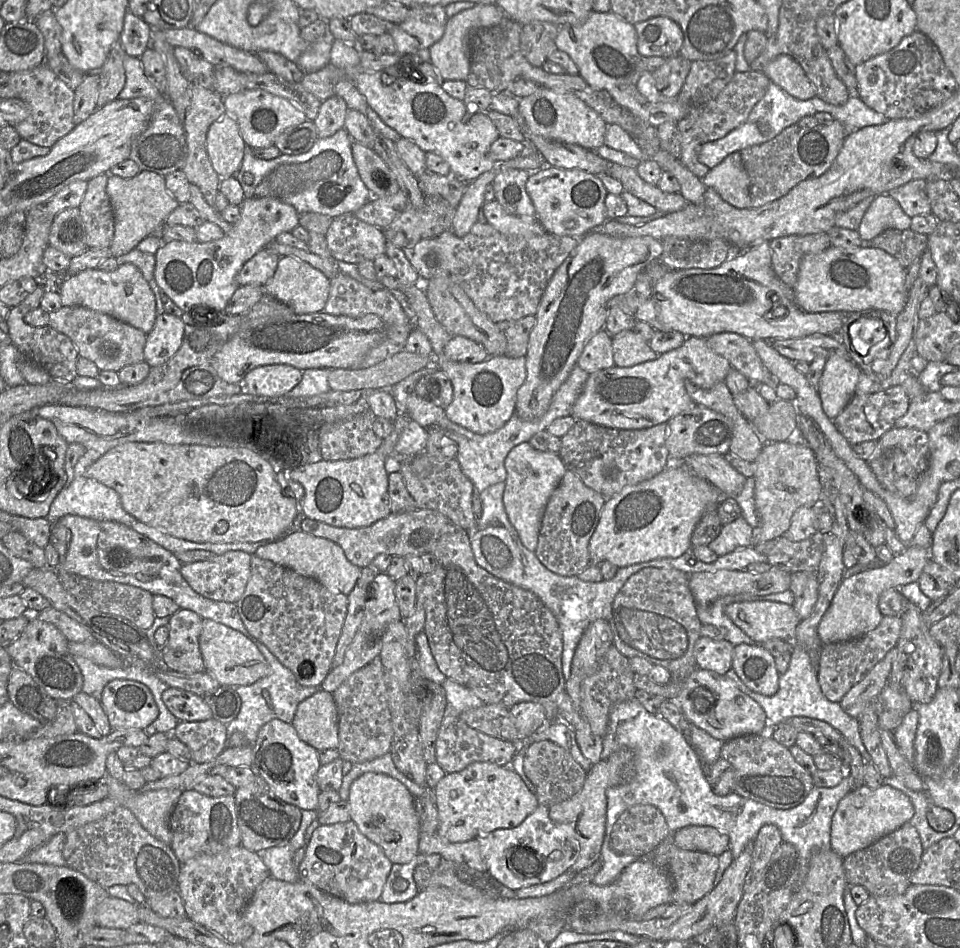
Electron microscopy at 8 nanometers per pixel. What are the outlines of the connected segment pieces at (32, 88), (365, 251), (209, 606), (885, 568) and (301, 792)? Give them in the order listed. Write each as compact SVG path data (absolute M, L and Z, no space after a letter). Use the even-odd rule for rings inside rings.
M47 64L9 73L6 84L13 88L17 93L17 98L29 104L31 109L30 115L15 126L15 130L22 139L38 146L51 148L76 126L73 121L75 91L60 80Z
M353 214L334 217L325 239L331 258L337 262L373 262L386 250L383 230L359 220Z
M68 514L60 517L58 522L72 531L72 538L63 564L59 564L62 565L64 571L93 580L127 584L144 589L152 595L166 596L172 599L181 609L191 610L198 614L202 619L210 619L240 631L257 646L257 643L252 639L252 635L248 632L241 620L236 603L211 600L195 592L181 575L180 569L182 563L173 553L148 537L115 521L100 521ZM84 548L92 549L92 553L85 556L83 554Z
M910 545L904 554L894 556L888 564L844 578L818 626L823 645L856 639L874 630L883 618L878 607L880 595L885 590L917 582L930 559L929 549Z
M273 719L264 724L253 744L255 760L253 769L268 784L270 790L282 801L301 810L318 810L321 792L316 775L321 767L319 751L303 742L292 724Z

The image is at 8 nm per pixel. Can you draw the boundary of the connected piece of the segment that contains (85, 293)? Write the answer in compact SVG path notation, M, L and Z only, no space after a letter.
M133 264L119 265L113 271L87 269L64 279L59 291L62 306L82 306L112 316L145 334L154 327L157 317L153 291L141 271Z

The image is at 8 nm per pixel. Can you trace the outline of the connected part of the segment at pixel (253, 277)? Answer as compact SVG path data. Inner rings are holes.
M264 247L246 261L236 276L240 286L264 285L277 268L280 255Z

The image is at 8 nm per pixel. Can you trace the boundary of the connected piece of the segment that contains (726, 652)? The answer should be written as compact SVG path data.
M700 637L694 647L696 667L724 675L732 668L734 645L727 640Z

